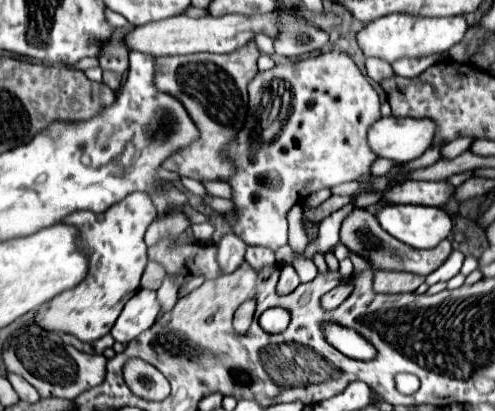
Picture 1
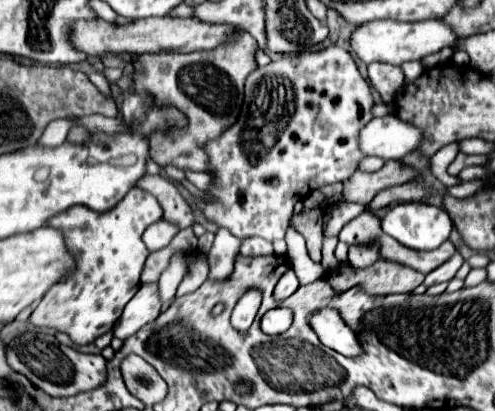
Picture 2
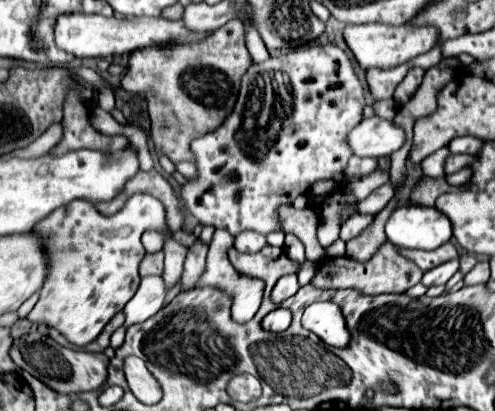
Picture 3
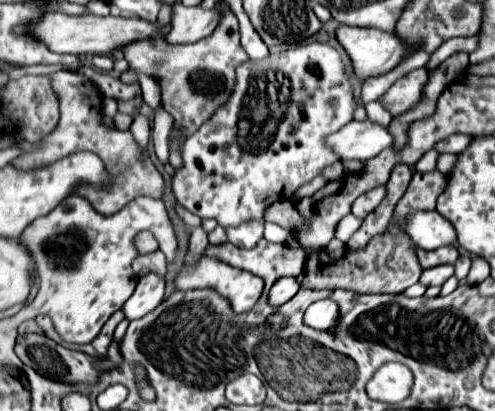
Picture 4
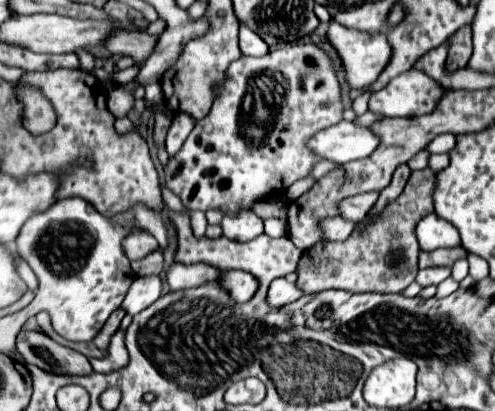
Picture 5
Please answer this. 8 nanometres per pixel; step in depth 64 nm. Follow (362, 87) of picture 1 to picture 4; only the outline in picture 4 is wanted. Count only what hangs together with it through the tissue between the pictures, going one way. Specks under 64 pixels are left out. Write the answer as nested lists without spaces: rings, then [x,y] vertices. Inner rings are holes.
[[[312,42],[312,44],[298,46],[298,48],[292,48],[292,50],[286,50],[286,52],[270,54],[264,60],[248,60],[248,62],[240,64],[236,68],[236,88],[234,88],[234,94],[230,96],[230,100],[226,102],[226,106],[222,106],[198,132],[194,132],[192,136],[188,136],[188,140],[184,142],[184,150],[182,150],[184,152],[182,154],[184,166],[180,170],[176,170],[176,176],[172,178],[172,190],[174,190],[174,196],[176,196],[178,204],[184,206],[186,210],[190,210],[192,214],[200,216],[202,220],[214,218],[222,228],[230,228],[230,226],[236,228],[236,226],[240,226],[240,224],[244,224],[248,220],[266,222],[264,214],[266,214],[268,206],[272,206],[276,200],[282,200],[282,198],[294,198],[296,190],[300,186],[304,186],[306,182],[310,182],[312,178],[320,176],[326,166],[332,166],[334,162],[342,162],[340,156],[336,156],[336,152],[332,152],[332,148],[328,148],[328,144],[324,144],[324,140],[326,140],[326,136],[330,136],[332,132],[338,132],[344,124],[348,124],[348,122],[354,120],[356,106],[358,106],[358,102],[354,98],[354,86],[350,82],[350,76],[346,74],[344,62],[342,62],[338,50],[334,50],[328,44]]]

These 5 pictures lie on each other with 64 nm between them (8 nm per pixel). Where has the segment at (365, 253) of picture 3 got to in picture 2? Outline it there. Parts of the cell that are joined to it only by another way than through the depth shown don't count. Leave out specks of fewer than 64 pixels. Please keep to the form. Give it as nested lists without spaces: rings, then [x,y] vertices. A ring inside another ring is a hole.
[[[372,244],[372,246],[350,246],[350,252],[348,252],[348,260],[354,268],[368,268],[374,264],[374,260],[378,258],[378,246]]]

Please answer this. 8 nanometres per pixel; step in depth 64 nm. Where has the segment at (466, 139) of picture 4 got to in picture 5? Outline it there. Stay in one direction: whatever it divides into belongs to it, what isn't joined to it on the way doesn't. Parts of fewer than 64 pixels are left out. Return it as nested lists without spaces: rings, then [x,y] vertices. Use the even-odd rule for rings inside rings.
[[[442,134],[436,136],[426,150],[430,150],[432,154],[442,154],[442,152],[452,152],[452,148],[456,146],[456,136],[454,134]]]

